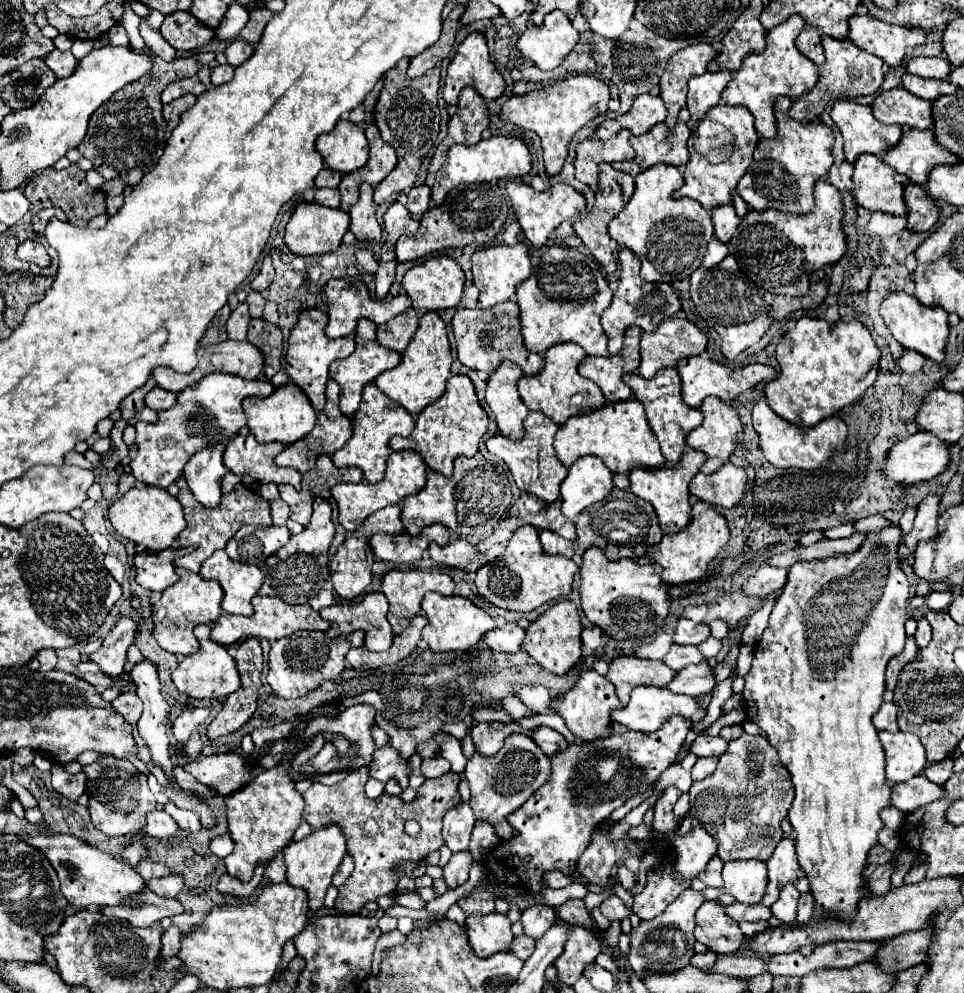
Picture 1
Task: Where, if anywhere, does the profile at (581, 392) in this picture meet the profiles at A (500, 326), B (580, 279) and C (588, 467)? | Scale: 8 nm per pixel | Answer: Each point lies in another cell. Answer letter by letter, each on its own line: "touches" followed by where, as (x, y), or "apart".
A: touches (540, 370)
B: touches (566, 342)
C: apart

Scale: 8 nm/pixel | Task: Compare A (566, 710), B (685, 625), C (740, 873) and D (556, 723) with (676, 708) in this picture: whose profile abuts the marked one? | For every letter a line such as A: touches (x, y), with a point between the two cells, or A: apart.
A: touches (612, 710)
B: apart
C: apart
D: apart

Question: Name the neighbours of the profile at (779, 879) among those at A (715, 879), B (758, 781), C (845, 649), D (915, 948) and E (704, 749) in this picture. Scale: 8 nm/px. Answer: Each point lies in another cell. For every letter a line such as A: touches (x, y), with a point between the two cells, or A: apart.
A: apart
B: touches (773, 849)
C: touches (795, 854)
D: apart
E: apart

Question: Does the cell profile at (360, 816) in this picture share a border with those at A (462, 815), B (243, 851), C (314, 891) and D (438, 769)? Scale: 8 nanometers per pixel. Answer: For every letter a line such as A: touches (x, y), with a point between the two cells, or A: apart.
A: touches (442, 822)
B: touches (303, 806)
C: touches (341, 830)
D: touches (438, 776)

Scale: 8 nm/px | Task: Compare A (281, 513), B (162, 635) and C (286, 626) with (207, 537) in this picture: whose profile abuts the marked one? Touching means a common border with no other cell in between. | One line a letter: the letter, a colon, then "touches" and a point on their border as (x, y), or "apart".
A: touches (270, 513)
B: touches (187, 568)
C: apart

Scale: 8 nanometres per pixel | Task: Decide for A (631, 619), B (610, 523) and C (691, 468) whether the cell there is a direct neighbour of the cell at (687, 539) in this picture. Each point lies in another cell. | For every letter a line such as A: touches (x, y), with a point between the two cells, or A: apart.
A: touches (660, 572)
B: touches (658, 542)
C: touches (686, 526)

